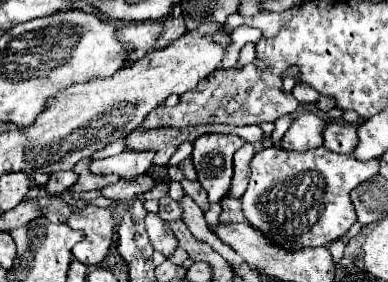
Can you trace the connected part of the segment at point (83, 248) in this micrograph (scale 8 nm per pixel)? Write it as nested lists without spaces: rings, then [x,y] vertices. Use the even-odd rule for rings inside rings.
[[[89,205],[73,211],[67,219],[67,225],[85,233],[85,239],[73,247],[73,257],[85,265],[101,263],[113,241],[115,221],[111,217],[111,211]]]

